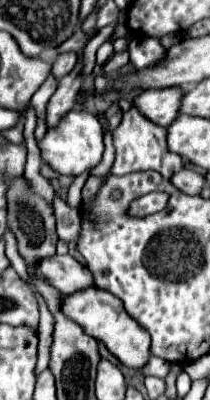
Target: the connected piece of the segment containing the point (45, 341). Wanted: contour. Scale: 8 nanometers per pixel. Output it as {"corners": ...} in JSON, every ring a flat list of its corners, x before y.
{"corners":[[43,301,39,303,39,313,41,313,39,329,37,329,37,335,39,335,39,359,37,359,37,371,35,373,41,373,43,369,47,369,47,365,49,365,49,349,51,349,51,343,53,343,53,317,49,317,49,309,45,309]]}

